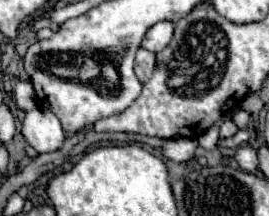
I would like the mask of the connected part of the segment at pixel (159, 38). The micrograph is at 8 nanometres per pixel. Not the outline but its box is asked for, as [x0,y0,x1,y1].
[141,21,173,53]

